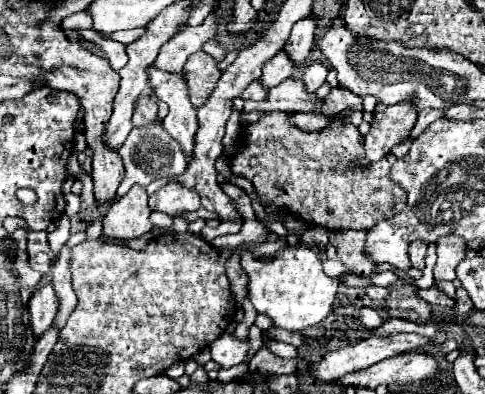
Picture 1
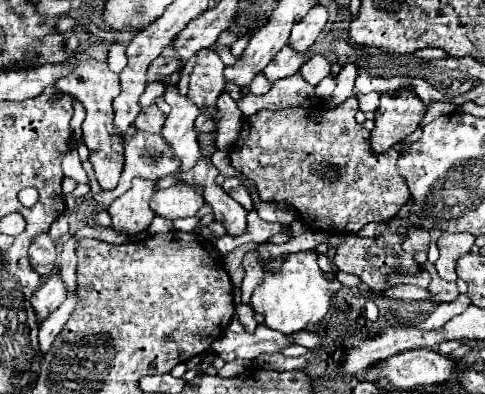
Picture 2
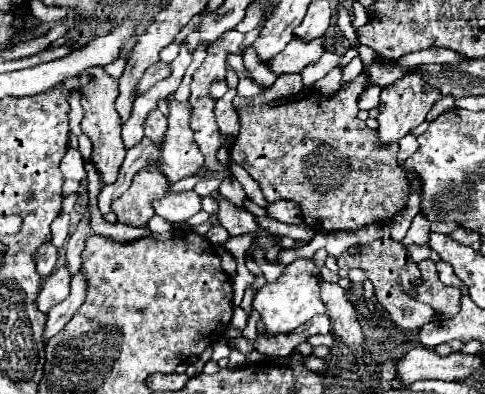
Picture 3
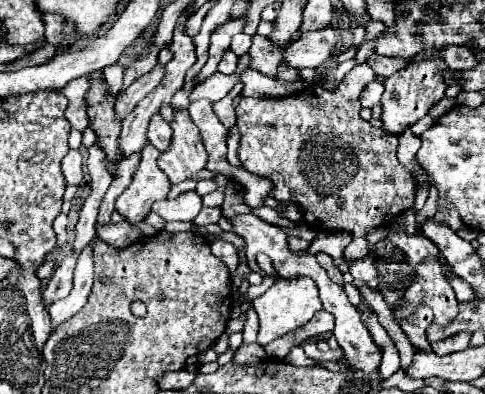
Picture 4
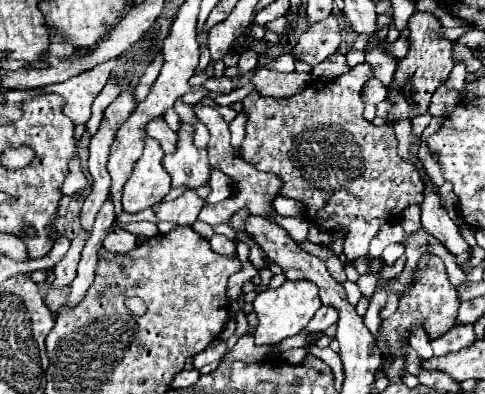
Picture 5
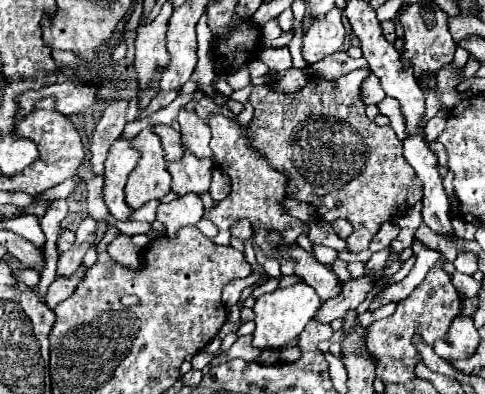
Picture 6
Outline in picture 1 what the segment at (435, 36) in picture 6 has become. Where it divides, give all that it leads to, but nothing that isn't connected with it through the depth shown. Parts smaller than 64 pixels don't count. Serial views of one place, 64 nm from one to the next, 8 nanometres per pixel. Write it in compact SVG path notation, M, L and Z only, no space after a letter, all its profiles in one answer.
M376 104L370 132L364 136L364 156L354 162L356 168L366 168L382 160L396 144L402 144L414 128L416 116L418 112L410 104Z

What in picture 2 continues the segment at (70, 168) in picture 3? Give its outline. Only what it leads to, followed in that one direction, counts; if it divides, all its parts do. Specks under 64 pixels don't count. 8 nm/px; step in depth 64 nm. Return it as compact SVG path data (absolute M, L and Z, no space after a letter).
M70 150L68 156L64 156L61 167L63 173L73 178L76 182L90 184L90 178L88 178L85 170L82 170L81 160L77 150Z

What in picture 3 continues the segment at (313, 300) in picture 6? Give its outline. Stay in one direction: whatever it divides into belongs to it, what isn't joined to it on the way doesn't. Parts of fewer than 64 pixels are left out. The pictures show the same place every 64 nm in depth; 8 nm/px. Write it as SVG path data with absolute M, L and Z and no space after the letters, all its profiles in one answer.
M296 258L292 264L288 264L284 268L282 276L276 282L266 284L256 292L252 306L254 306L254 310L260 312L268 334L296 330L298 326L308 322L308 318L314 318L314 316L326 312L326 306L320 298L320 270L316 268L316 264L312 260Z

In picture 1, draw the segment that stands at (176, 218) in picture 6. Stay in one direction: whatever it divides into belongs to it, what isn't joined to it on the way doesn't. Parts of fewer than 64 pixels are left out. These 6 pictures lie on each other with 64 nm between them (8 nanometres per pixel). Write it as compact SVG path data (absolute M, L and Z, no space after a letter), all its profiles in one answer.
M170 182L162 186L156 194L150 196L150 208L152 206L164 206L164 210L170 216L178 216L180 212L190 212L200 208L200 196L196 190L184 188L178 182Z

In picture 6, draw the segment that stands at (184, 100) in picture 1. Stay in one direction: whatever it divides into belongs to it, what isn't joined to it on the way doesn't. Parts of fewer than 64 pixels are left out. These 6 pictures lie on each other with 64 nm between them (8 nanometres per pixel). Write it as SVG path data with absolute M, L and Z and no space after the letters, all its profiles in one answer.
M184 150L184 156L176 162L166 162L166 168L172 174L172 190L176 194L208 192L212 178L210 158L196 158L190 150Z

